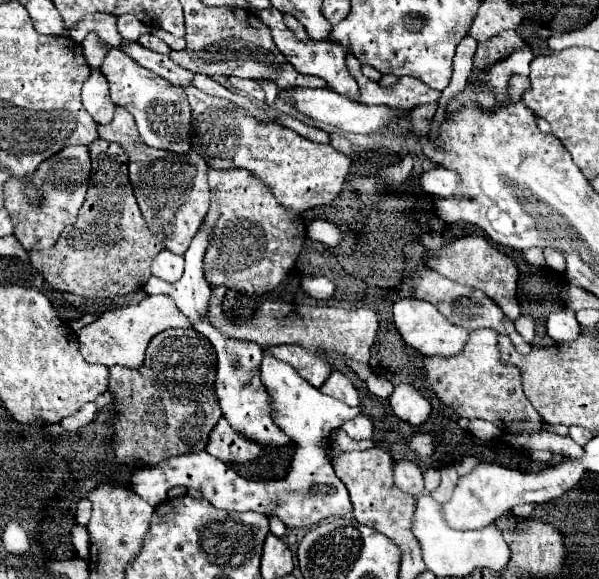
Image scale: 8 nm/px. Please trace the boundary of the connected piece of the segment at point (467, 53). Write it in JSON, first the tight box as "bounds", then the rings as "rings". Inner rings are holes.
{"bounds":[433,35,478,127],"rings":[[[466,35],[458,49],[456,49],[456,57],[454,57],[454,73],[452,73],[452,81],[450,85],[442,91],[441,97],[438,103],[438,109],[433,118],[434,127],[438,127],[444,122],[446,116],[446,105],[448,101],[454,99],[454,95],[458,95],[458,91],[462,91],[468,83],[468,77],[470,77],[470,71],[472,71],[472,59],[474,59],[474,53],[476,53],[476,47],[478,47],[478,41],[470,35]]]}

